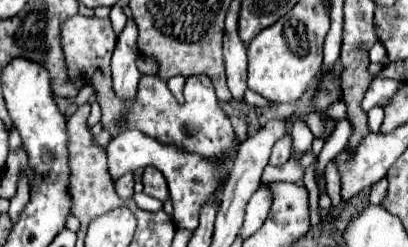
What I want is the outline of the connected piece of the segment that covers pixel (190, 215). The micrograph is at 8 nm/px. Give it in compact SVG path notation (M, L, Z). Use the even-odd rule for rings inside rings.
M130 129L114 137L108 143L106 151L108 151L108 173L112 181L122 177L126 171L136 171L138 167L152 165L160 169L170 187L170 199L174 205L174 225L178 229L188 229L188 231L196 231L200 205L208 197L214 197L214 193L218 191L222 177L216 177L212 169L220 167L220 175L224 175L232 167L232 163L212 163L212 161L204 161L202 157L192 157L190 153L180 153L180 149L176 149L174 145L160 145L158 141L152 141L148 135L140 133L138 129Z

